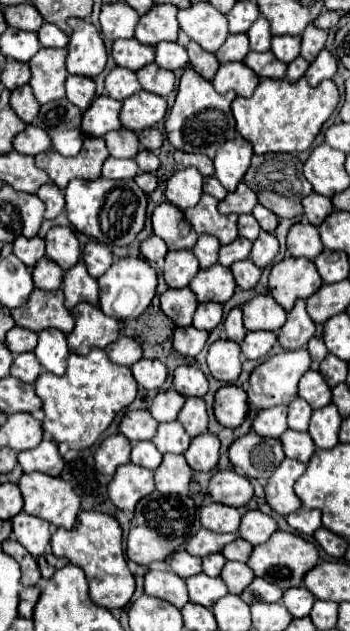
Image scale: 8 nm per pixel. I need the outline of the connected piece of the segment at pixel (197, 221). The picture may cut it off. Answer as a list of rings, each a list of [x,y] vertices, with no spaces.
[[[203,193],[201,201],[185,211],[185,219],[193,225],[193,229],[203,235],[215,235],[221,245],[231,243],[233,239],[239,237],[237,233],[237,215],[221,215],[217,211],[217,199]]]

